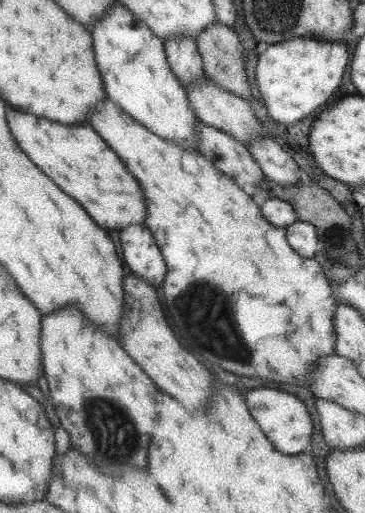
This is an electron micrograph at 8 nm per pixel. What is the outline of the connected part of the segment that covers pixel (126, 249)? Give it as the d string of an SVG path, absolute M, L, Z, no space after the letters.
M132 224L130 228L124 228L120 232L120 248L124 264L134 275L152 287L161 284L166 274L164 259L144 224Z

